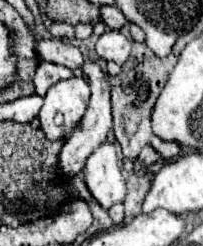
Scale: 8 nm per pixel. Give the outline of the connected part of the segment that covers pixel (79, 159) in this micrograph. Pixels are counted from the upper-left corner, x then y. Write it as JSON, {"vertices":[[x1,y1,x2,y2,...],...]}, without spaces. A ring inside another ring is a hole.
{"vertices":[[83,63,81,71,85,77,89,77,89,87,91,87,91,101,87,105,87,111,83,115,83,119,79,121,79,125,73,129,73,133,65,139,63,147,61,147,61,155,57,157,57,171,61,171,61,175,81,175,83,167,85,167,85,159,103,143,108,140,115,143,116,139,111,131,111,87,105,79,103,69,97,63]]}

